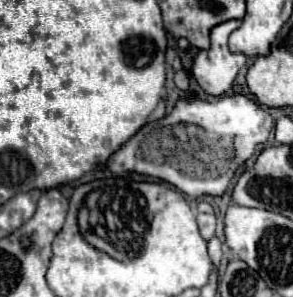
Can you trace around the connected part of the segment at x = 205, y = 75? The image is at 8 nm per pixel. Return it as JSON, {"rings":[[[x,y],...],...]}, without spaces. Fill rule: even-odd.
{"rings":[[[238,19],[214,25],[210,31],[212,47],[208,51],[198,51],[192,57],[192,75],[208,95],[224,95],[232,87],[238,71],[246,65],[244,55],[232,55],[228,51],[228,37],[238,25]]]}

